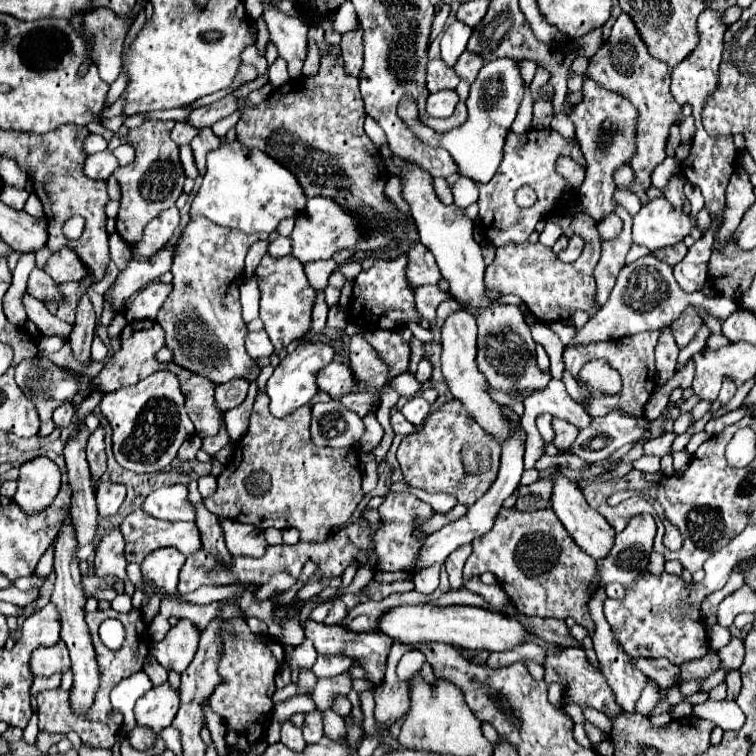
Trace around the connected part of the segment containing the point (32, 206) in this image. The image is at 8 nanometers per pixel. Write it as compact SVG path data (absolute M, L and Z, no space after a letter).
M31 192L27 202L25 202L25 212L29 212L31 216L35 218L43 218L43 206L41 206L41 200Z

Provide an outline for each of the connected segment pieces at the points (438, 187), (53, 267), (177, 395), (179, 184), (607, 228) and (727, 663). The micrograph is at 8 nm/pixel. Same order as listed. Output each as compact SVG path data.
M435 178L433 182L435 182L435 194L437 194L437 198L439 198L443 204L451 204L453 194L451 194L449 184L447 184L443 178Z
M61 248L55 252L45 266L45 272L59 284L71 282L71 280L83 280L89 274L89 268L83 266L81 258L77 258L77 252L71 248Z
M167 370L151 374L149 378L105 394L101 412L113 428L113 454L115 460L131 472L151 474L163 470L177 454L181 444L195 434L193 422L185 410L185 396L179 378Z
M145 120L139 128L129 130L127 142L135 148L135 162L129 166L119 166L113 176L121 184L121 208L117 216L117 232L129 244L135 246L143 238L145 226L165 208L171 208L181 190L183 190L183 166L179 162L179 146L171 140L171 128L175 126L173 120Z
M611 214L597 224L597 230L603 240L612 240L621 231L615 231L615 224L611 223Z
M731 638L731 642L721 648L719 652L719 658L721 658L721 666L727 668L727 670L733 670L733 668L739 668L741 662L743 662L743 654L745 654L745 642L743 638Z

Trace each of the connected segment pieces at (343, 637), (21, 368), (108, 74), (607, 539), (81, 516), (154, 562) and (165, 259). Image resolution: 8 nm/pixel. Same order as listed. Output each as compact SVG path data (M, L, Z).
M311 618L305 620L305 636L313 642L315 650L319 654L347 654L355 660L361 662L361 666L367 670L367 678L379 684L385 674L385 660L389 656L393 640L387 634L381 634L379 630L371 630L365 634L353 634L353 630L341 630L337 624L325 624L325 622L315 622Z
M41 356L35 358L35 360L23 360L21 364L15 366L15 382L21 386L21 390L35 402L37 406L37 412L39 412L39 418L41 418L41 428L39 428L39 436L49 436L55 428L53 420L51 420L51 414L53 410L61 404L61 402L79 402L83 398L83 392L85 392L85 384L87 384L87 378L81 378L69 370L63 370L63 368L57 368L53 362L49 360L43 360Z
M97 8L83 16L81 30L91 40L91 56L99 68L99 76L113 84L121 72L123 40L131 26L131 18L119 18L109 8Z
M555 474L553 476L553 496L551 496L551 508L555 510L557 518L561 520L561 524L565 526L565 530L569 532L569 536L581 546L581 550L585 550L585 554L589 554L591 558L599 560L603 558L611 546L613 546L613 538L615 538L615 532L613 528L609 526L609 522L597 514L589 504L587 500L583 498L583 492L581 488L577 486L577 482L569 480L565 474Z
M79 426L79 434L65 444L65 462L69 472L69 484L73 488L71 518L77 530L79 546L87 546L97 536L97 506L95 506L95 482L91 478L89 462L85 456L89 430Z
M161 548L149 554L149 558L143 560L141 572L145 578L153 580L157 586L165 588L169 594L177 592L177 582L179 582L179 572L181 566L185 564L185 556L179 550Z
M175 244L165 246L155 256L151 256L149 260L143 260L143 262L131 260L127 264L127 268L119 274L117 282L113 284L113 290L109 292L109 300L113 302L113 306L121 308L125 304L125 300L131 298L131 294L135 294L139 288L143 288L147 282L159 280L161 274L169 272L169 266L173 264L175 248L177 248Z

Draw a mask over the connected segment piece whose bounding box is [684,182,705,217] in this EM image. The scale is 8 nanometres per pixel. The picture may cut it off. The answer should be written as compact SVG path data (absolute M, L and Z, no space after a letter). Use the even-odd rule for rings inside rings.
M687 182L684 186L684 194L690 203L691 215L696 217L705 206L705 201L700 189Z

